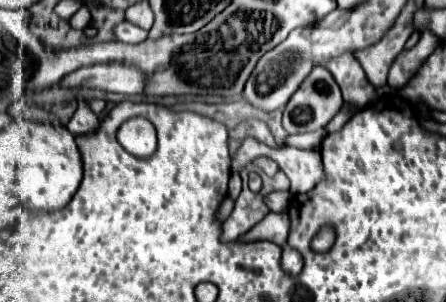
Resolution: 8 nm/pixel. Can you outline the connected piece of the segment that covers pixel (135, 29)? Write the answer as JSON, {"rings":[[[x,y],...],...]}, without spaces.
{"rings":[[[122,21],[122,23],[114,29],[114,33],[116,33],[116,39],[124,43],[140,43],[142,39],[148,37],[148,31],[140,29],[138,25],[134,25],[134,23],[130,23],[130,21]]]}

